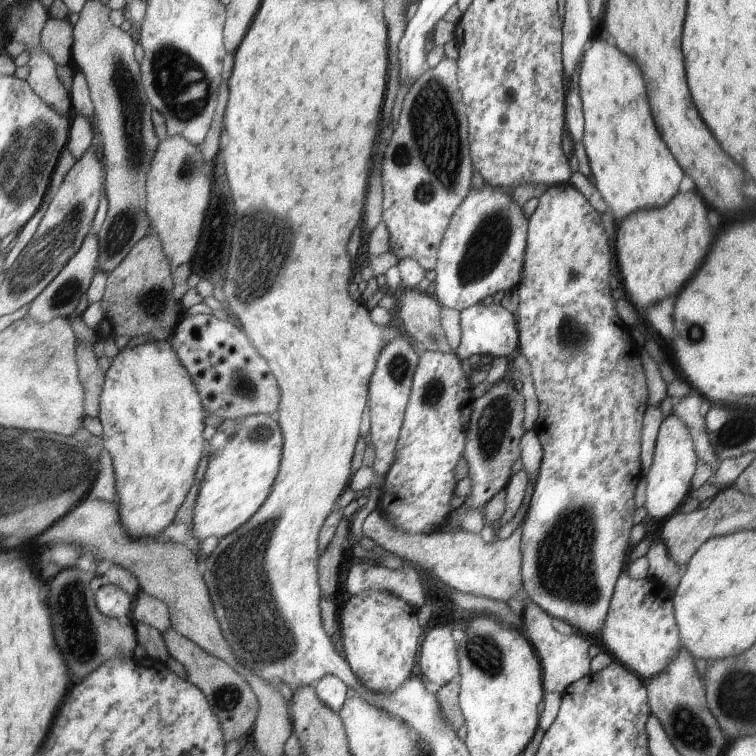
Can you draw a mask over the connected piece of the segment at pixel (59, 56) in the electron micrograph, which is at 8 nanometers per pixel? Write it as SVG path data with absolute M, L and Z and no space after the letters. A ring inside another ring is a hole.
M48 17L46 26L40 32L41 47L52 57L57 66L73 65L73 26L69 19L58 20Z

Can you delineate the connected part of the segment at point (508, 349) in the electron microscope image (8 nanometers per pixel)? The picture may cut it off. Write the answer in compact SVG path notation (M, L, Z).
M483 302L464 308L461 316L461 341L455 353L460 360L472 360L472 356L509 357L518 348L516 318L502 308L500 303L486 305Z

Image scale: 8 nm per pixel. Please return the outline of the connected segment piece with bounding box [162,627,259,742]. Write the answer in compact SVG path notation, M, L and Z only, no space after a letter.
M170 627L168 630L164 630L162 636L170 657L184 665L188 680L202 689L207 695L207 699L212 703L211 708L223 726L224 742L240 740L254 726L259 710L257 696L254 694L249 681L227 662L204 652L197 644L176 632L174 628Z

